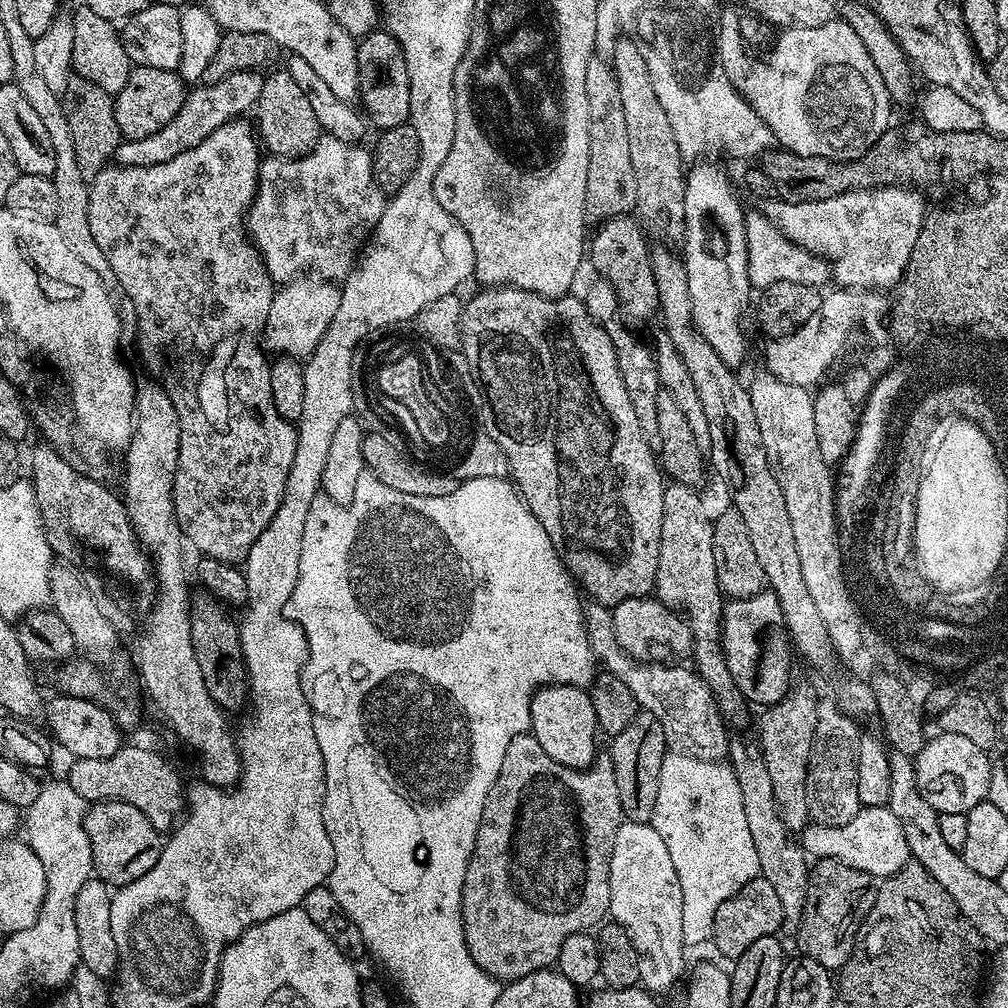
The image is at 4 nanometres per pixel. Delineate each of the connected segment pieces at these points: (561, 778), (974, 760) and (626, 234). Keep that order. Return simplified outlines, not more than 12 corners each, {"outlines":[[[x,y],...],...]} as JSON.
{"outlines":[[[512,740],[462,886],[509,982],[609,915],[611,759]],[[937,731],[915,756],[918,790],[939,813],[988,799],[993,761]],[[615,216],[591,233],[586,256],[620,311],[653,319],[658,286],[645,229]]]}

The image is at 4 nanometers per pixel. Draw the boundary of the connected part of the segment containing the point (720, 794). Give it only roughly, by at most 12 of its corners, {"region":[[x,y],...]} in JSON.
{"region":[[669,751],[650,821],[685,945],[760,875],[727,763]]}

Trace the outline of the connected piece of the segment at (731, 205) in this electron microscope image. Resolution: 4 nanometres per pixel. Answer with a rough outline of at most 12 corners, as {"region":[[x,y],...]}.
{"region":[[716,164],[684,177],[692,321],[729,368],[748,344],[746,212]]}

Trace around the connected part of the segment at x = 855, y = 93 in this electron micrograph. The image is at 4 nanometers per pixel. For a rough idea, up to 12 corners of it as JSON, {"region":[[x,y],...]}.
{"region":[[847,19],[785,27],[729,82],[781,149],[859,160],[894,109]]}

